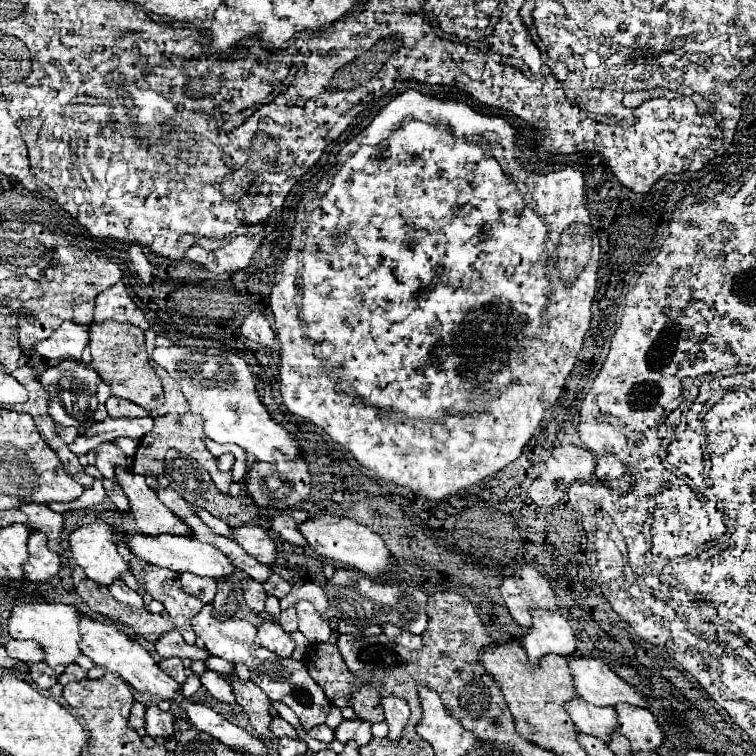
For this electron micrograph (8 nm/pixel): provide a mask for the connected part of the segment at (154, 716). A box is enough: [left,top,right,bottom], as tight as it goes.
[145,705,173,737]

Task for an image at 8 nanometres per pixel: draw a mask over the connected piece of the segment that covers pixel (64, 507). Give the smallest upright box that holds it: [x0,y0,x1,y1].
[45,481,105,513]

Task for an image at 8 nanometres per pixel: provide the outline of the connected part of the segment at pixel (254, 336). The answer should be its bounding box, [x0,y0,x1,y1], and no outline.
[241,309,275,351]

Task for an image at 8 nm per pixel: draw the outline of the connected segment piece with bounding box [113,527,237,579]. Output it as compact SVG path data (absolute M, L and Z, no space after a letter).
M113 527L115 533L115 543L125 543L129 547L129 551L139 557L141 561L149 563L149 565L157 565L157 567L165 567L165 569L171 569L171 571L177 571L177 573L183 573L183 571L189 571L193 575L199 575L199 577L213 577L213 579L219 579L219 577L227 577L227 575L233 575L237 569L231 565L231 561L215 547L207 545L207 543L201 543L199 539L195 537L185 537L185 535L157 535L157 537L151 537L151 535L143 535L143 533L127 533L123 529L117 529Z

